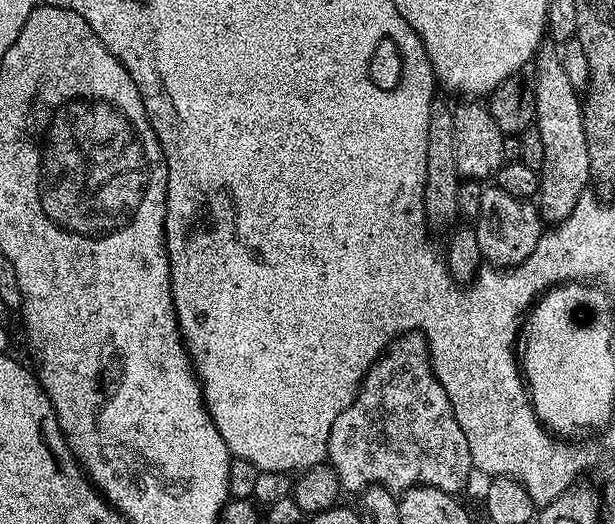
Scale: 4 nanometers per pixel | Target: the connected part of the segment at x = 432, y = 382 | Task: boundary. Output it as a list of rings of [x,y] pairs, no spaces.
[[[413,332],[397,338],[366,372],[366,376],[360,381],[360,390],[356,393],[356,398],[350,404],[350,408],[346,408],[346,412],[342,412],[342,416],[338,416],[338,420],[334,420],[334,428],[330,428],[327,461],[330,463],[332,469],[336,471],[341,491],[348,493],[349,490],[353,496],[359,495],[370,486],[385,486],[387,490],[393,492],[403,492],[411,486],[433,486],[447,494],[453,496],[459,495],[458,492],[467,484],[468,477],[474,474],[472,457],[470,456],[470,444],[466,440],[466,432],[462,432],[462,428],[454,416],[454,408],[450,404],[450,400],[446,396],[442,384],[436,378],[436,373],[432,371],[432,359],[428,349],[428,341],[424,338],[423,334]]]

